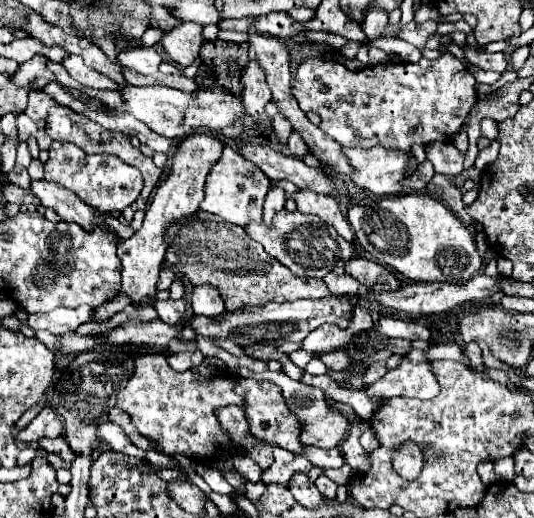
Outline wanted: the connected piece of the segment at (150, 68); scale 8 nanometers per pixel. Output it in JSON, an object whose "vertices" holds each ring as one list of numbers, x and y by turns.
{"vertices":[[137,47,137,49,131,49,131,51,119,53,117,61,123,67,133,69,141,75,151,75,151,73,157,71,157,67,161,63,161,55,153,47]]}

